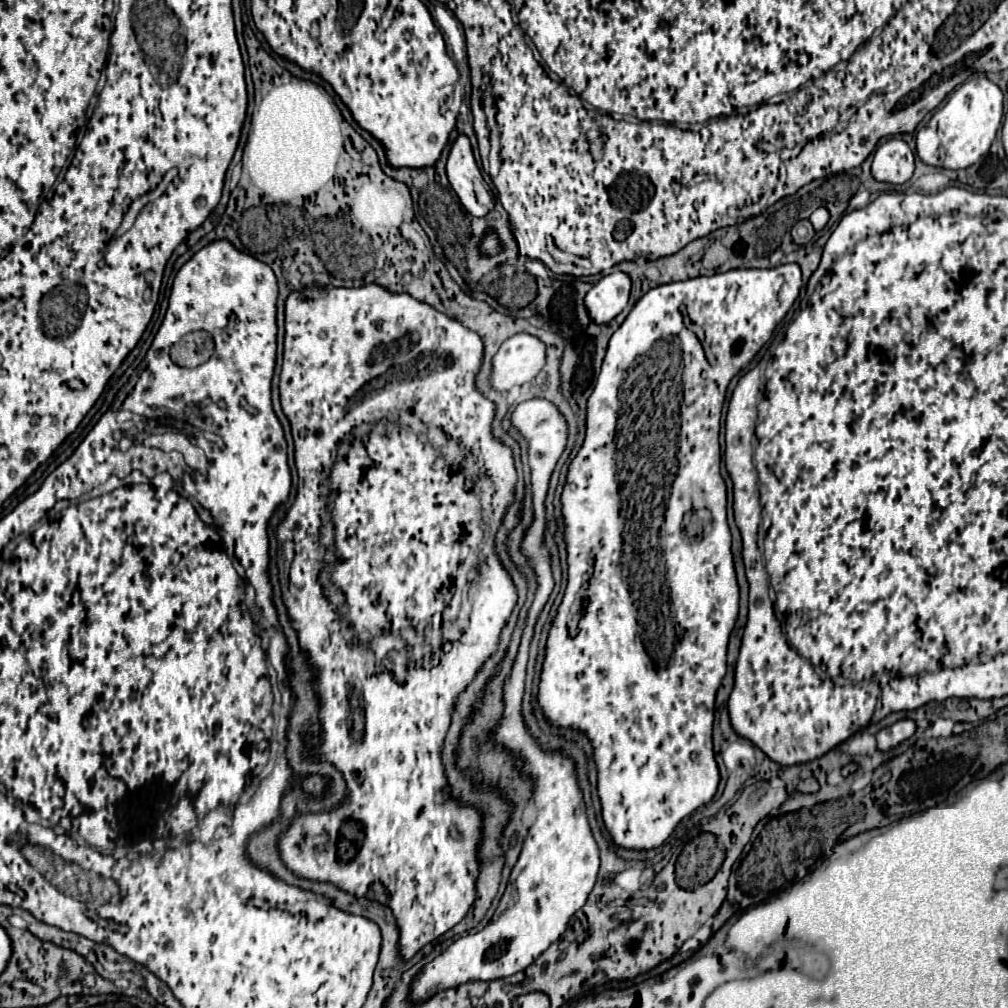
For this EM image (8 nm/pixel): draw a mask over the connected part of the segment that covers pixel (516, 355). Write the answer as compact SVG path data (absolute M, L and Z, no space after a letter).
M518 333L502 343L494 357L492 387L498 391L510 391L532 381L546 365L546 345L526 333Z

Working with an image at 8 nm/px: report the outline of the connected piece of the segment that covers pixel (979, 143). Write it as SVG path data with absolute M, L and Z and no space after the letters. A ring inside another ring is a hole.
M983 73L969 77L948 97L946 105L936 109L928 125L916 135L916 153L926 165L946 169L966 169L988 153L996 131L1002 125L1002 91Z

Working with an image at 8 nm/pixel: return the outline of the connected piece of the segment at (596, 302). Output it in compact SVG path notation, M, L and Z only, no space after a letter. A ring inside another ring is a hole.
M614 271L602 277L586 295L584 303L590 317L596 323L612 321L626 305L630 297L630 277L624 271Z

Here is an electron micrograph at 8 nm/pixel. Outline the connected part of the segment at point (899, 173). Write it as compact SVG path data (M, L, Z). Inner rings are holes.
M902 139L882 143L872 159L872 175L878 181L902 185L914 173L914 153Z

